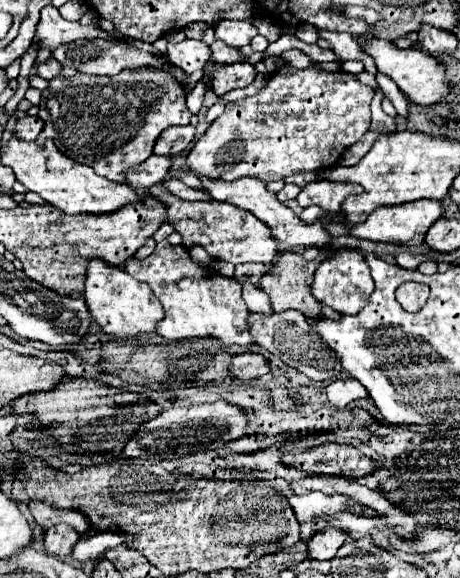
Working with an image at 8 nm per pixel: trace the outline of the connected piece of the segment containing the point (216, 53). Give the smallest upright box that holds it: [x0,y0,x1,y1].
[211,40,245,64]

